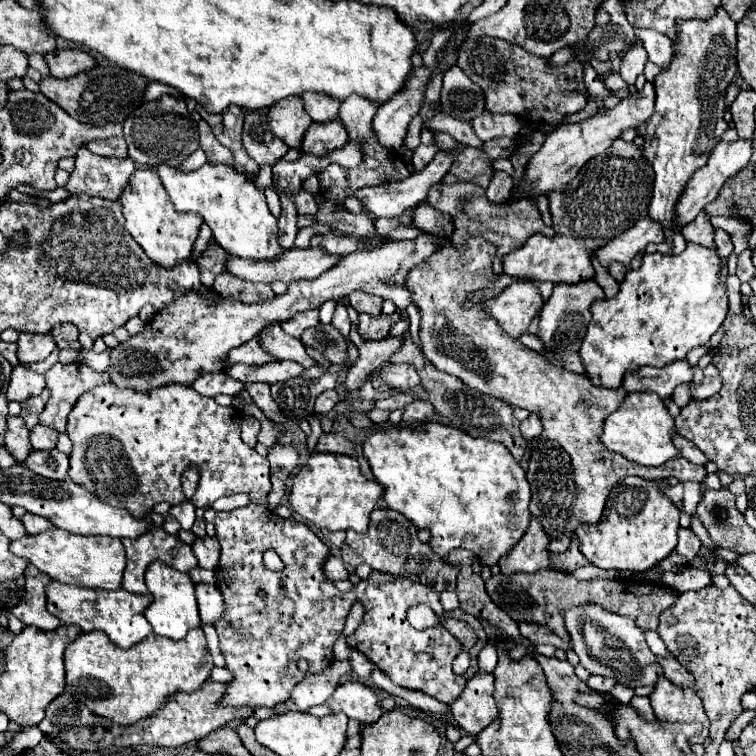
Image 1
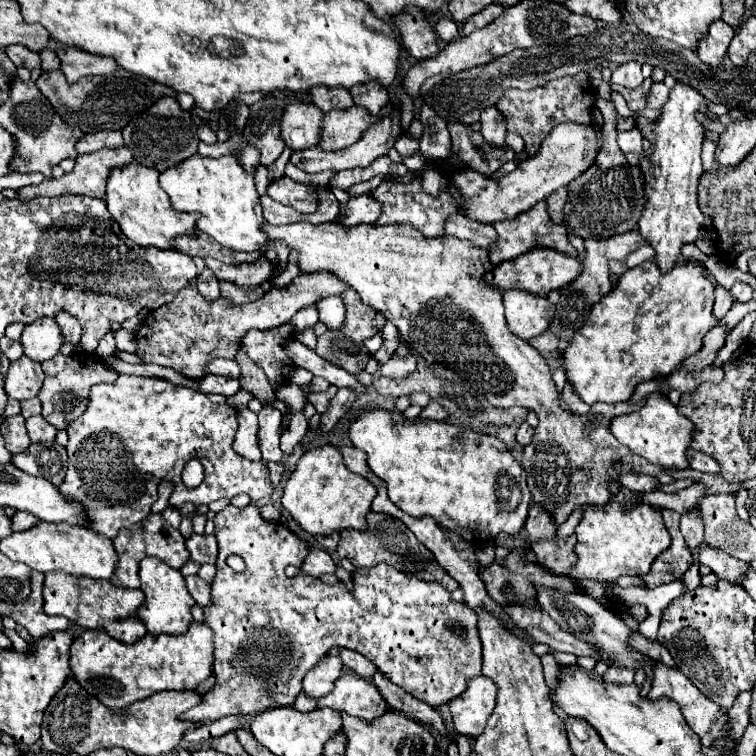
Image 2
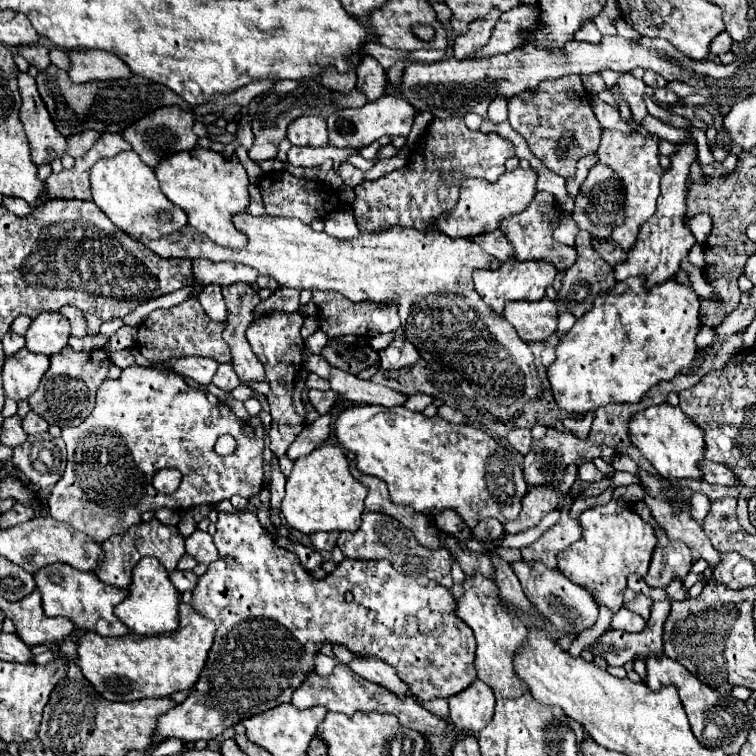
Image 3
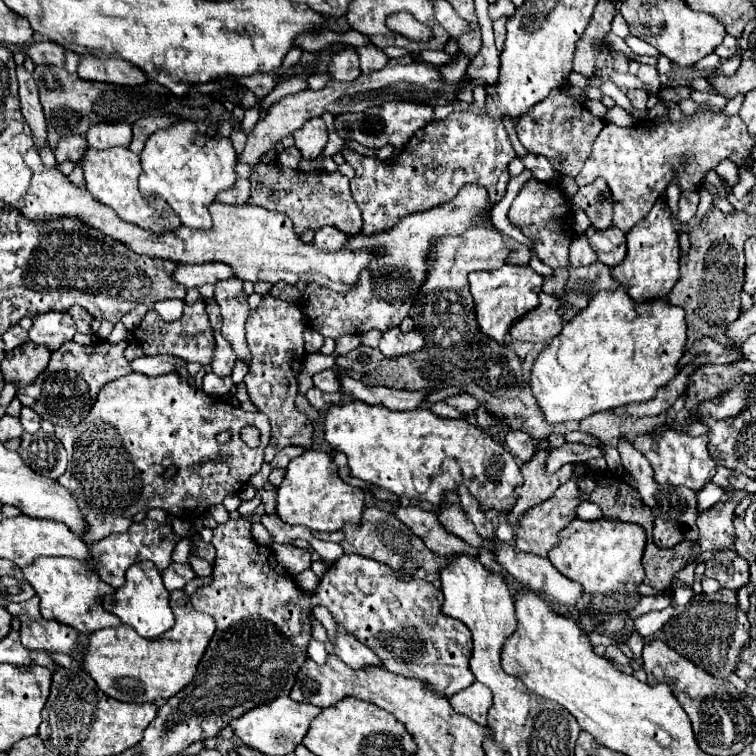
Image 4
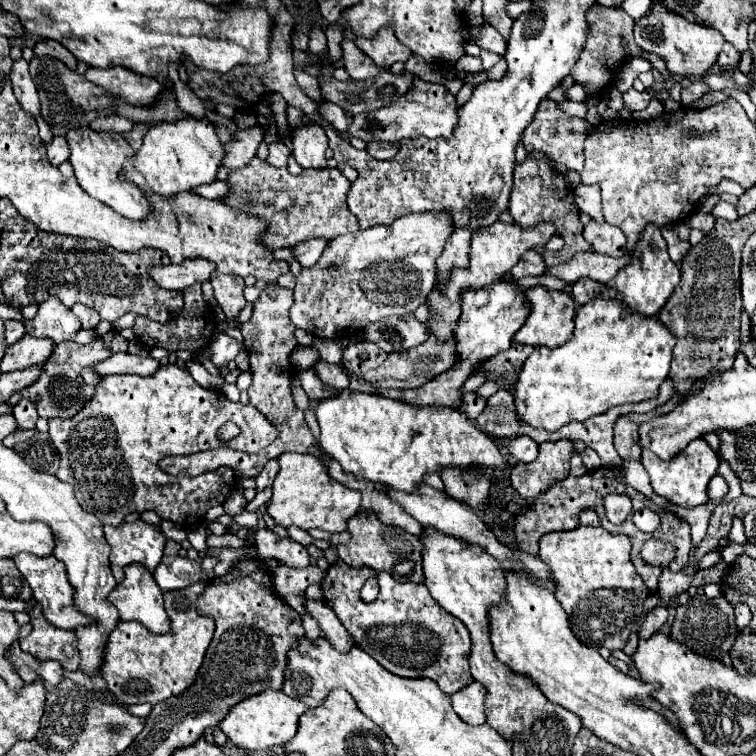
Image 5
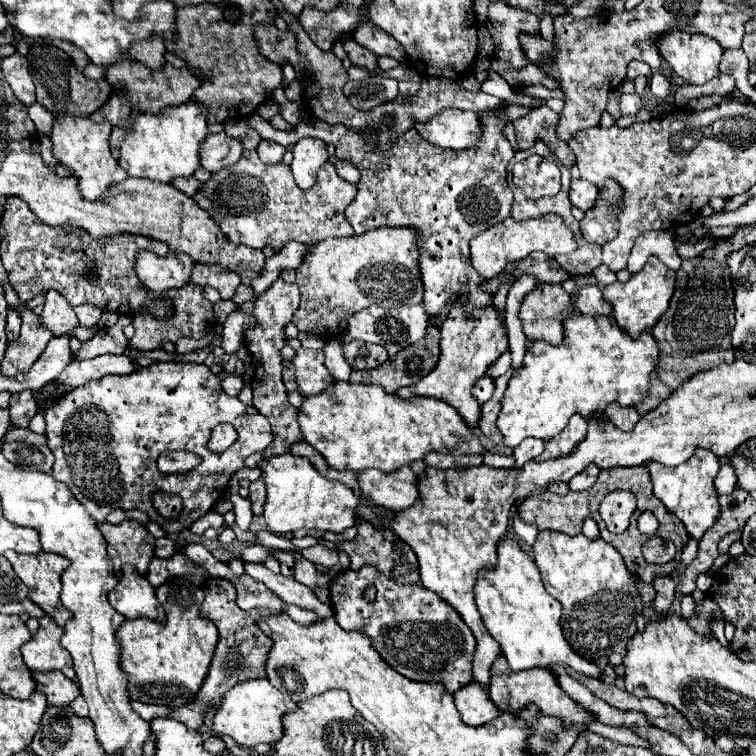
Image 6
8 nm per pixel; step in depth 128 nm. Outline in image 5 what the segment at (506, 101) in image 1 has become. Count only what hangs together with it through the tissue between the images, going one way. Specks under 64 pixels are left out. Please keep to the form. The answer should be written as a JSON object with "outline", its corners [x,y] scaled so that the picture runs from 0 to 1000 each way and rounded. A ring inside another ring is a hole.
{"outline":[[[720,130],[706,151],[706,159],[690,175],[690,190],[698,201],[704,201],[704,198],[720,201],[728,212],[733,212],[746,225],[770,228],[770,222],[772,222],[772,188],[780,175],[783,175],[783,167],[775,159],[754,156],[751,151],[746,151],[741,146],[738,135]]]}

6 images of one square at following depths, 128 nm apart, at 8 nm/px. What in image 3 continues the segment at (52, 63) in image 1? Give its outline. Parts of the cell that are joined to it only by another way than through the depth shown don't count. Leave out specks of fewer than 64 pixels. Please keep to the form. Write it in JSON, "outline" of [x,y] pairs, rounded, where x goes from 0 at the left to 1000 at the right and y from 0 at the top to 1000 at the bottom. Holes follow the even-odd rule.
{"outline":[[[93,66],[93,93],[90,101],[98,111],[119,106],[146,106],[175,101],[172,90],[148,69],[122,69],[122,66]]]}

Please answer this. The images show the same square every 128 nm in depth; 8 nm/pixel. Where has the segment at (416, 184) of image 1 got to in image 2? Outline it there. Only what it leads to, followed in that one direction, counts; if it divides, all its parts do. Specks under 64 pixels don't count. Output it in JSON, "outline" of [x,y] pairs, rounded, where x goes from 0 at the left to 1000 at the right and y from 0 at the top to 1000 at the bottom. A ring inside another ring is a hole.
{"outline":[[[476,257],[466,259],[460,270],[450,272],[447,294],[455,299],[471,299],[471,296],[495,296],[505,283],[505,267],[500,267],[492,257]]]}

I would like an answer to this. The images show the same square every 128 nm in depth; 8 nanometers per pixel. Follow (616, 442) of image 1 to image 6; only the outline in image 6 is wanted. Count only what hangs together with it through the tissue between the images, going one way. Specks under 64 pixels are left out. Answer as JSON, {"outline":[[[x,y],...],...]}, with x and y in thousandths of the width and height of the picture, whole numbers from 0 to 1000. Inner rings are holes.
{"outline":[[[921,593],[921,598],[905,614],[899,614],[894,619],[881,619],[865,608],[854,611],[852,616],[860,622],[865,656],[870,661],[876,661],[876,667],[905,690],[905,696],[915,712],[926,714],[929,706],[947,690],[947,685],[952,680],[950,653],[944,646],[944,632],[952,622],[952,614],[950,614],[950,606],[944,603],[944,598],[934,595],[934,593]]]}

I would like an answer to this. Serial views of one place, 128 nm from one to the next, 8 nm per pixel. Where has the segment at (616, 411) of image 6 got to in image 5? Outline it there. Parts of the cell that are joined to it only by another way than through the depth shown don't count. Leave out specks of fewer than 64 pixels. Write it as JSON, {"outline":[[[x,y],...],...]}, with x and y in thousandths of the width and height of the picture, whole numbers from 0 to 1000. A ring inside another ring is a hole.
{"outline":[[[817,553],[812,561],[812,590],[823,608],[844,608],[847,611],[847,577],[844,563],[831,553]]]}

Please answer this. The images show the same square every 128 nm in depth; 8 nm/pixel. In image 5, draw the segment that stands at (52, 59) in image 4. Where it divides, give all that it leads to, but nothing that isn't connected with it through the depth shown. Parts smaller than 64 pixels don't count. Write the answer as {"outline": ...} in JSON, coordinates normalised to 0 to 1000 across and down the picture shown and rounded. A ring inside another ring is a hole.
{"outline":[[[53,53],[50,58],[45,58],[45,71],[48,74],[69,74],[82,79],[93,93],[101,90],[101,77],[95,74],[95,69],[90,69],[90,63],[85,63],[79,56],[74,53]]]}

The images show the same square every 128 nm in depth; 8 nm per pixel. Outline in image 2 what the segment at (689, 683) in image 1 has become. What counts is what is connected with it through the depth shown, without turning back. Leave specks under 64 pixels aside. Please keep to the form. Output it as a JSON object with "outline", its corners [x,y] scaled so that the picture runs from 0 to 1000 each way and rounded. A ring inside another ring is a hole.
{"outline":[[[841,836],[841,847],[836,847],[836,852],[841,852],[841,857],[847,857],[847,862],[857,862],[857,868],[862,868],[862,873],[876,876],[876,878],[881,878],[886,884],[894,881],[892,873],[889,873],[889,868],[881,862],[881,857],[873,849],[860,849],[849,839]]]}

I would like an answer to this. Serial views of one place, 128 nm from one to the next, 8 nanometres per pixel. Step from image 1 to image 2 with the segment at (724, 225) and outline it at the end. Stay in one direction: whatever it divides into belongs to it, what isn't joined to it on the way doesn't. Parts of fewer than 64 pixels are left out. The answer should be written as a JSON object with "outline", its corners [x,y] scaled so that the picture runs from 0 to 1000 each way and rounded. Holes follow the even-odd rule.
{"outline":[[[897,108],[886,119],[886,130],[876,140],[868,159],[861,160],[848,153],[840,157],[840,168],[862,193],[862,204],[847,209],[857,267],[852,272],[844,302],[847,310],[868,331],[868,347],[876,360],[884,360],[894,349],[902,323],[921,317],[926,299],[943,300],[942,288],[929,283],[921,267],[921,249],[926,233],[931,230],[926,198],[929,188],[934,185],[934,169],[921,159],[923,148],[939,148],[937,132],[921,116]]]}

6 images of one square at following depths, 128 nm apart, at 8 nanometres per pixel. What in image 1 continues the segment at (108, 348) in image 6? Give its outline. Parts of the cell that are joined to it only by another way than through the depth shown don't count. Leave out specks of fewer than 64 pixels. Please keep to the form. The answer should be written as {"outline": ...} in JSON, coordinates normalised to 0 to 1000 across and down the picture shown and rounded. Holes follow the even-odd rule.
{"outline":[[[106,479],[71,481],[58,500],[61,511],[69,513],[69,521],[58,545],[53,548],[53,561],[74,566],[77,571],[87,571],[87,550],[95,542],[101,526],[143,505],[140,492],[127,492]]]}

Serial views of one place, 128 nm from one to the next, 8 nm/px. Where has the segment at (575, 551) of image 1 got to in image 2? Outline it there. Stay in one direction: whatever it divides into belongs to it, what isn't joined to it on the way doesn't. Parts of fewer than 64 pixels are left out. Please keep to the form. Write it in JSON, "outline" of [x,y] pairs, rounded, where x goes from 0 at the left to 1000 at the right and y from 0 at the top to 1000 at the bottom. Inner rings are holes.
{"outline":[[[754,709],[751,714],[717,714],[704,720],[704,728],[712,735],[712,746],[725,751],[728,757],[735,757],[741,762],[751,762],[757,749],[762,746],[762,730],[759,730],[762,709]]]}

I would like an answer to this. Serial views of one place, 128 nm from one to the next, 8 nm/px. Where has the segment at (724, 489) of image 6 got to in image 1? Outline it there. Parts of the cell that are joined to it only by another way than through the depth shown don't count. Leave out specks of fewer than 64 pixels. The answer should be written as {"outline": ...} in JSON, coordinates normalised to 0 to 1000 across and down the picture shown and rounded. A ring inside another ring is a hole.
{"outline":[[[899,698],[899,704],[897,704],[897,722],[894,722],[894,733],[899,733],[905,741],[915,741],[921,733],[923,733],[923,728],[926,728],[926,714],[923,714],[923,709],[918,709],[918,704],[915,701],[905,701],[905,698]]]}

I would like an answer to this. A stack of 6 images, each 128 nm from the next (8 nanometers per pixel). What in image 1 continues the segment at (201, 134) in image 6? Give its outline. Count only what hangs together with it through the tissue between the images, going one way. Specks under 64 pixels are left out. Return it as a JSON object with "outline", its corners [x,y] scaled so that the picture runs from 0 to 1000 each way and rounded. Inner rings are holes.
{"outline":[[[270,217],[267,222],[262,222],[259,228],[251,228],[251,230],[241,230],[225,220],[212,220],[209,222],[209,233],[230,270],[230,275],[235,280],[257,280],[257,283],[265,283],[270,288],[270,294],[280,302],[280,310],[286,315],[286,320],[307,339],[315,339],[315,341],[333,341],[333,344],[365,344],[376,328],[370,325],[368,320],[368,291],[357,283],[354,278],[354,270],[352,270],[352,259],[349,254],[344,254],[333,235],[307,225],[304,220],[296,220],[296,217],[288,217],[288,220],[280,220],[280,217]]]}

